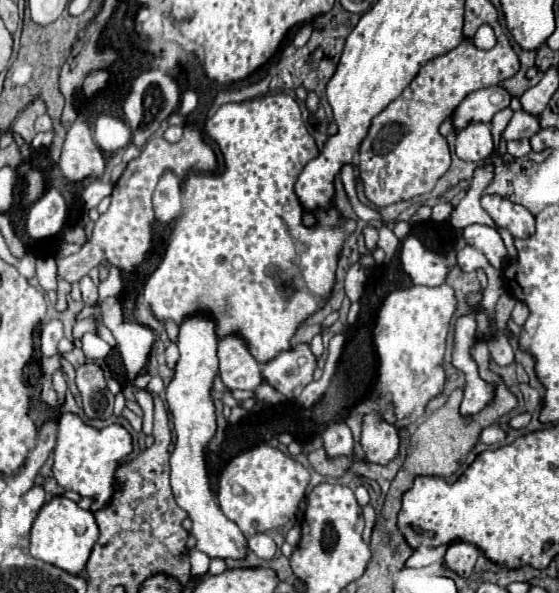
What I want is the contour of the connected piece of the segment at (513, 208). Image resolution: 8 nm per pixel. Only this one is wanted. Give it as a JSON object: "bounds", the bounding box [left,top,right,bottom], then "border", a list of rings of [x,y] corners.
{"bounds":[482,195,534,237],"border":[[[484,195],[482,207],[502,229],[508,229],[512,237],[530,237],[534,233],[534,215],[526,207],[514,205],[498,195]]]}

